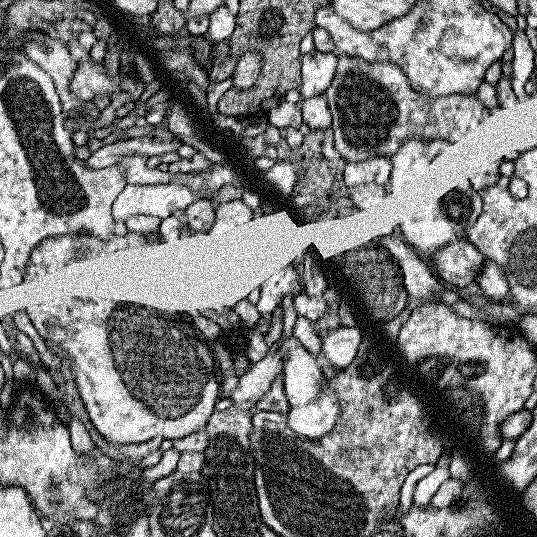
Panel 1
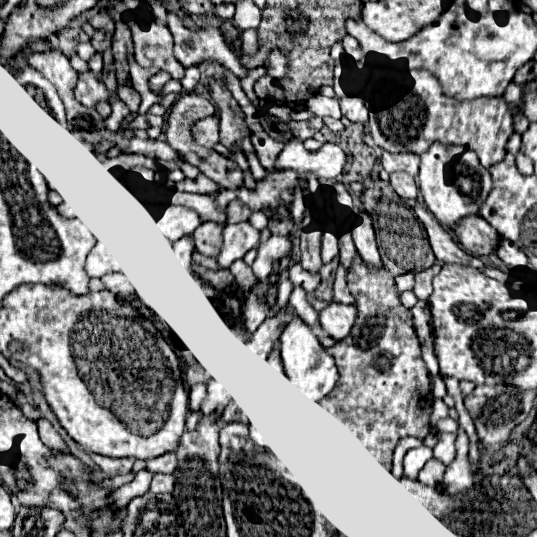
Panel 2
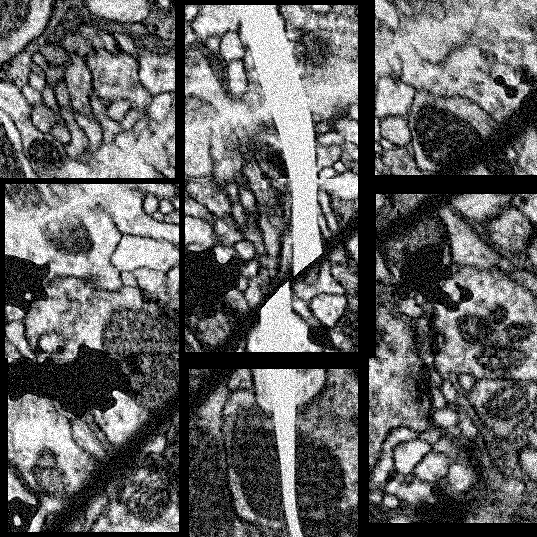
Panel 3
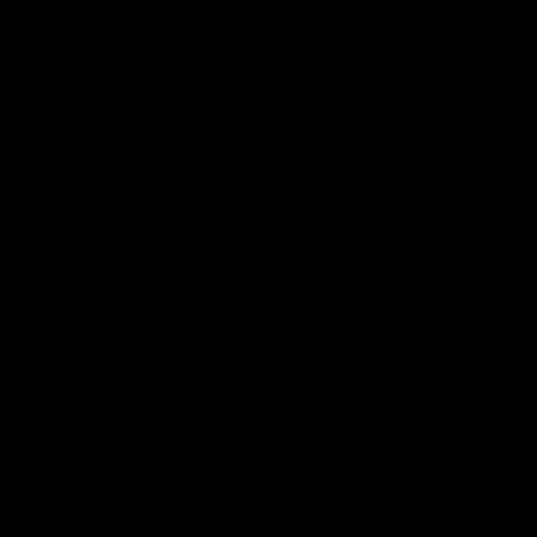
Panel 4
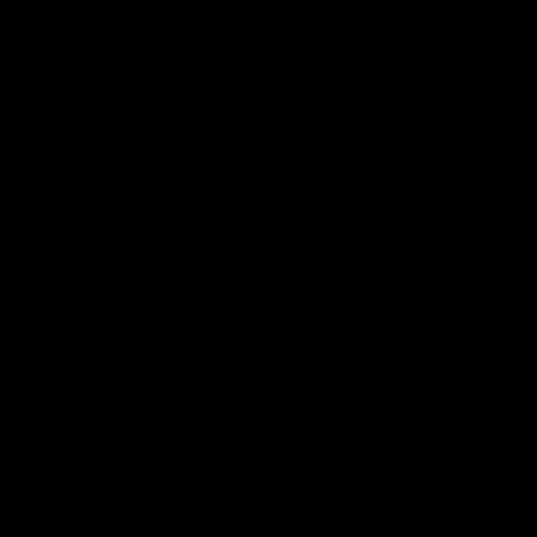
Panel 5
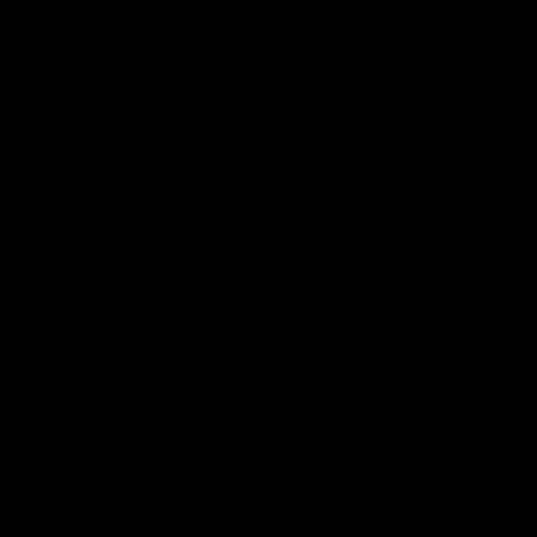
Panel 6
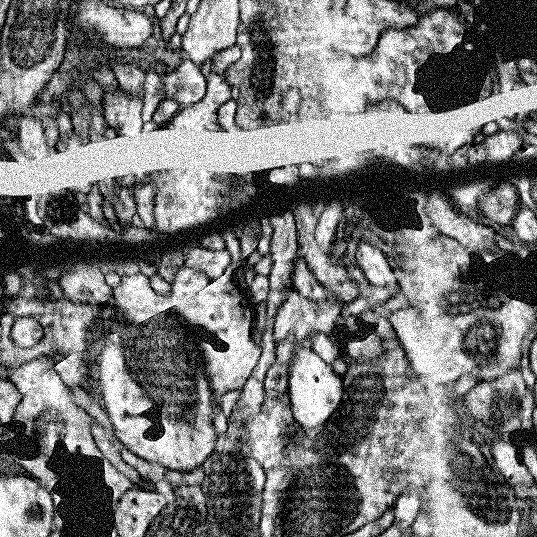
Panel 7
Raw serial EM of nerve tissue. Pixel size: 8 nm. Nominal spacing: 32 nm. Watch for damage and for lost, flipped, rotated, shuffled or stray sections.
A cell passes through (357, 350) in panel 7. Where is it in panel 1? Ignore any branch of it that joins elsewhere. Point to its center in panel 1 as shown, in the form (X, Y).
(339, 346)

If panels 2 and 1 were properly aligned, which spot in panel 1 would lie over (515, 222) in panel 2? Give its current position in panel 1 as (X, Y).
(504, 245)

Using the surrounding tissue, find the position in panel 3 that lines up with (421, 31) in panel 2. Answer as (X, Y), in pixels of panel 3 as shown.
(455, 55)

